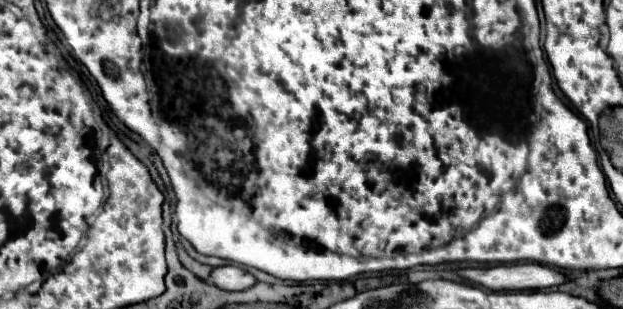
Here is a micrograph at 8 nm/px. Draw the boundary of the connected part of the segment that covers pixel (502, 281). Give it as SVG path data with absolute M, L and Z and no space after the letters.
M517 263L517 265L495 265L495 267L469 267L457 269L459 277L483 285L491 291L525 291L525 289L547 289L561 285L565 277L547 265L539 263Z

